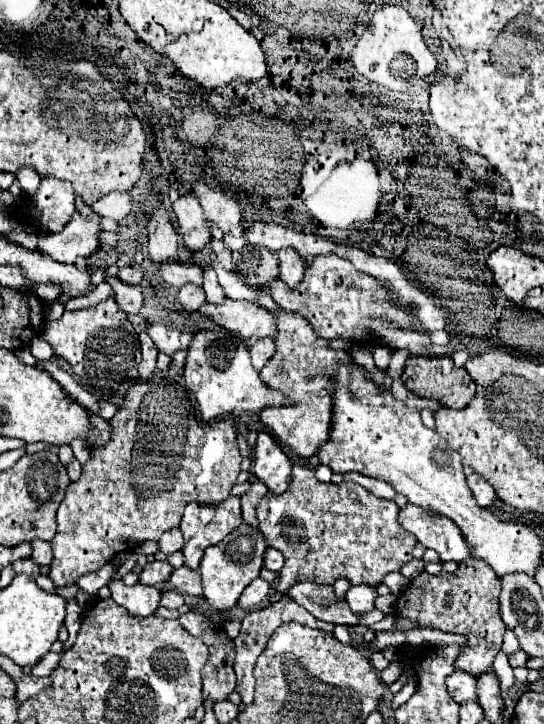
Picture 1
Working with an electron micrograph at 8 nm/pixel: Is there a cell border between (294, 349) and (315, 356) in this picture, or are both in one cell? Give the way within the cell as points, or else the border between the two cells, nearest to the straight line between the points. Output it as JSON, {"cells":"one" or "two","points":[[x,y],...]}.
{"cells":"one","points":[[306,349]]}

